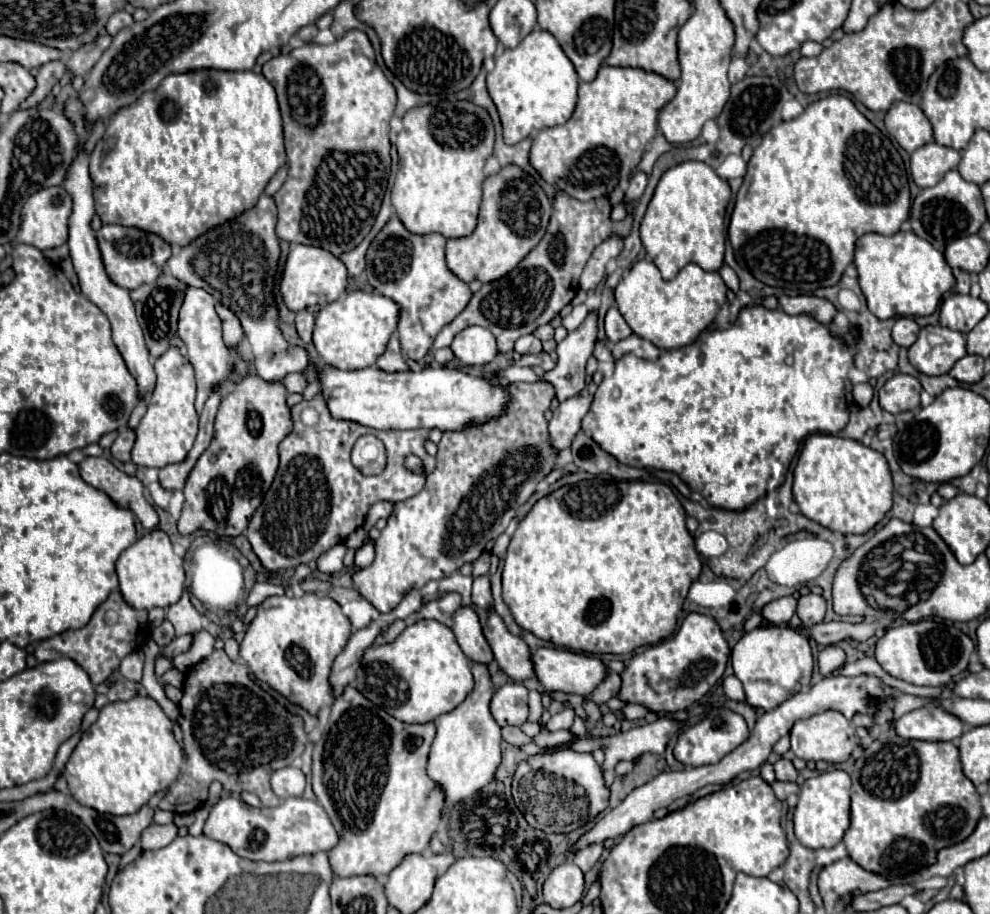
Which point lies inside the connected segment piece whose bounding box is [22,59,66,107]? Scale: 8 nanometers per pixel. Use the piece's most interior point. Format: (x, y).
(52, 72)

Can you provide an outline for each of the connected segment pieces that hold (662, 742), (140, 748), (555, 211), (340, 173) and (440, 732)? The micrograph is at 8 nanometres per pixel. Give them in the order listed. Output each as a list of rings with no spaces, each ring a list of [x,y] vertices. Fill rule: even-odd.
[[[660,717],[654,723],[646,723],[642,727],[634,727],[628,733],[616,733],[616,735],[608,735],[608,737],[594,737],[594,735],[584,735],[584,737],[576,737],[572,743],[568,743],[568,749],[576,751],[576,753],[590,753],[594,749],[602,749],[606,755],[604,761],[604,780],[606,787],[610,788],[616,777],[614,768],[618,761],[634,761],[636,757],[640,757],[642,753],[664,753],[668,739],[680,729],[680,721],[672,721],[668,717]]]
[[[136,695],[130,701],[114,701],[110,705],[104,705],[96,723],[82,735],[64,767],[64,779],[68,781],[72,797],[78,803],[96,809],[98,813],[130,815],[140,811],[140,807],[144,807],[152,795],[170,787],[180,775],[184,757],[172,727],[174,723],[166,717],[162,707],[152,697]]]
[[[556,189],[552,199],[550,225],[542,241],[508,275],[492,283],[484,283],[482,289],[472,295],[464,311],[438,333],[434,349],[450,347],[454,335],[464,327],[480,325],[490,329],[498,339],[498,349],[502,349],[502,353],[508,353],[514,349],[518,337],[530,335],[536,327],[550,323],[560,313],[560,309],[574,299],[578,291],[580,273],[592,251],[614,233],[620,233],[620,237],[626,237],[630,233],[634,215],[630,213],[624,221],[618,223],[610,219],[610,211],[612,205],[608,197],[578,201],[566,191]],[[544,273],[550,279],[550,287],[544,287]]]
[[[352,29],[330,45],[304,43],[302,47],[296,47],[290,53],[274,55],[268,63],[262,65],[262,75],[274,85],[274,89],[278,93],[278,103],[280,103],[280,111],[282,111],[282,119],[284,119],[286,155],[288,155],[288,177],[286,177],[284,185],[274,193],[274,203],[278,207],[278,227],[276,227],[278,237],[284,241],[290,241],[290,243],[304,243],[304,245],[314,245],[314,247],[318,245],[318,247],[330,251],[332,255],[340,255],[344,251],[354,249],[372,229],[380,203],[382,203],[382,197],[388,187],[388,177],[390,177],[390,125],[388,123],[390,123],[390,117],[396,107],[396,89],[388,81],[388,77],[384,75],[380,65],[376,63],[376,55],[374,55],[368,35],[360,29]]]
[[[472,663],[472,675],[474,689],[468,693],[468,697],[450,713],[444,713],[438,719],[434,719],[436,737],[430,749],[428,775],[430,779],[434,779],[434,783],[438,783],[444,789],[446,795],[444,815],[450,815],[452,805],[486,787],[486,783],[494,779],[494,771],[498,769],[498,763],[502,759],[500,727],[498,723],[494,723],[494,717],[490,715],[490,699],[494,695],[494,685],[490,681],[488,665]]]

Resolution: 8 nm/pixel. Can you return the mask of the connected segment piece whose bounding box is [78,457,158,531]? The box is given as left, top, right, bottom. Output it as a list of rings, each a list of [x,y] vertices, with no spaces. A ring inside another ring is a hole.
[[[86,457],[80,465],[82,479],[104,491],[122,507],[130,507],[140,519],[144,529],[154,529],[158,525],[156,509],[144,497],[144,485],[138,477],[130,477],[118,471],[106,457]]]

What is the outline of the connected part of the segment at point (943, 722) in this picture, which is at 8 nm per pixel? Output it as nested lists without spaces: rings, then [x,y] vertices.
[[[926,705],[902,715],[896,721],[896,733],[904,739],[952,741],[960,737],[964,723],[940,707]]]

